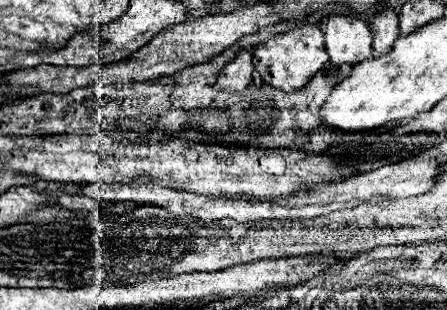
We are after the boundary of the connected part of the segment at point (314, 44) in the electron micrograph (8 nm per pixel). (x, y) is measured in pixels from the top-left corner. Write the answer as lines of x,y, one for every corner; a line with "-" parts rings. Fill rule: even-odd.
298,25
290,33
276,35
264,45
254,49
254,67
262,81
280,91
298,91
304,87
324,65
328,63
328,53
324,47
324,33
318,25

